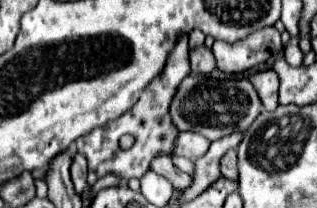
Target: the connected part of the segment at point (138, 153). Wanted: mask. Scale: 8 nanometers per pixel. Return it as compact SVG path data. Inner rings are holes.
M181 36L175 50L167 58L167 66L165 66L163 74L149 84L143 98L129 112L119 116L113 124L107 124L105 128L95 128L93 132L89 132L87 136L81 136L81 140L75 142L77 152L81 152L87 158L87 168L89 168L87 184L89 186L93 186L99 178L103 178L107 174L115 174L125 182L131 178L141 178L149 170L149 164L153 158L157 158L161 154L165 154L165 156L173 154L173 144L179 136L179 130L173 126L173 120L169 116L169 106L171 106L171 100L173 100L181 80L189 74L191 74L191 68L189 68L187 36ZM125 134L131 134L135 138L135 142L129 150L119 148L119 138Z

